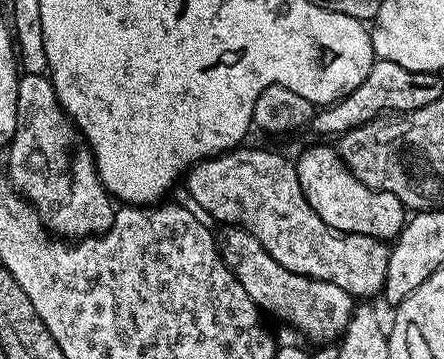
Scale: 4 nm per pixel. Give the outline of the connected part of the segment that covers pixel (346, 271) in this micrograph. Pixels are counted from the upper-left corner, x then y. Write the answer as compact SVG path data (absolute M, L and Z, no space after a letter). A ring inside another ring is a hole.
M248 145L240 146L234 151L226 151L223 155L215 155L202 163L192 166L185 176L185 186L194 200L212 217L223 225L244 227L285 269L293 273L301 273L310 279L329 281L345 293L353 297L371 295L375 297L382 292L385 285L385 273L391 270L391 252L388 244L381 239L364 235L347 235L343 231L333 229L313 213L309 201L305 201L305 193L301 193L301 185L295 179L295 163L275 151L254 151Z

